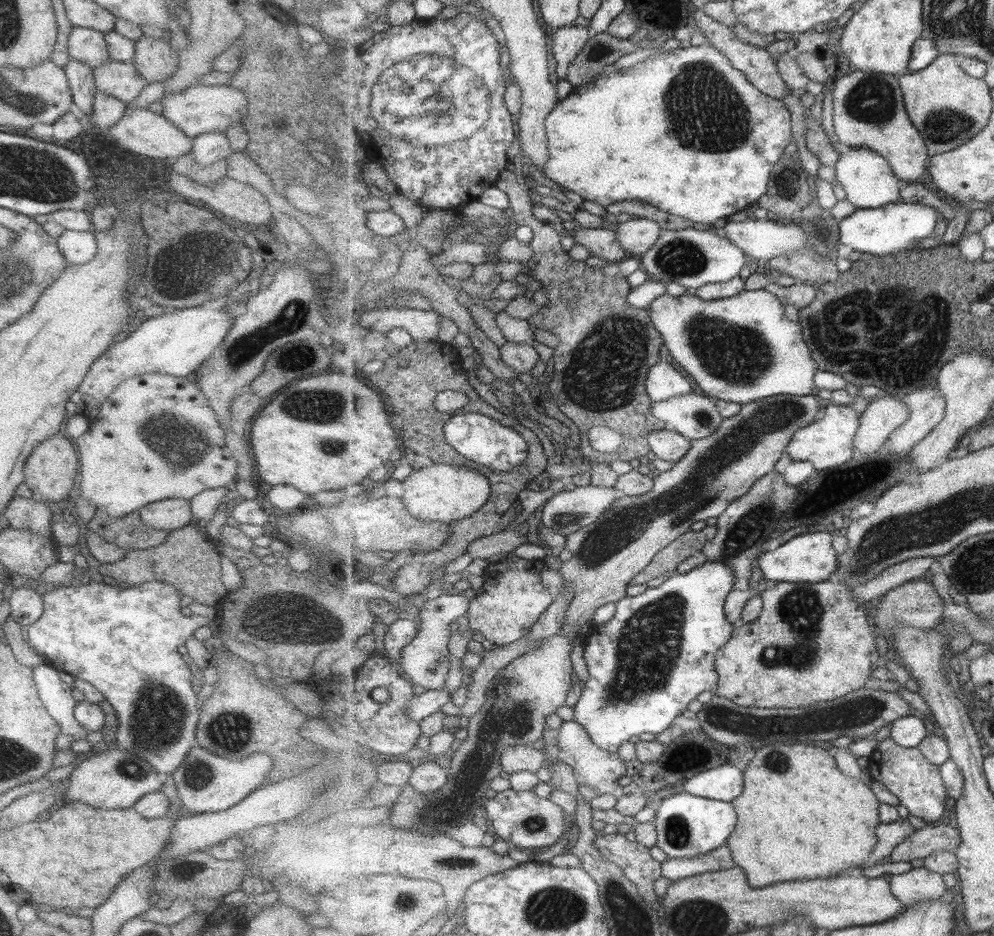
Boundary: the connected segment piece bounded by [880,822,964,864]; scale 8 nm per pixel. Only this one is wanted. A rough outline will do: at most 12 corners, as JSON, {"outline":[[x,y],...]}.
{"outline":[[928,824],[899,844],[884,862],[926,860],[936,852],[957,853],[959,827]]}

